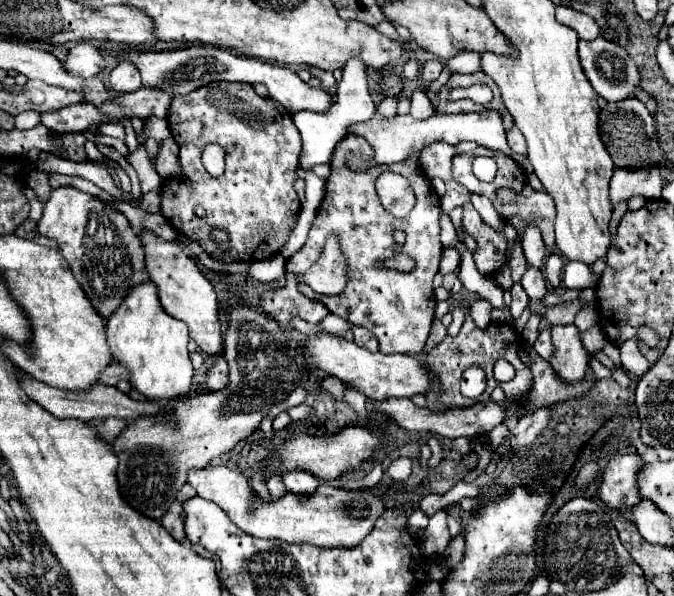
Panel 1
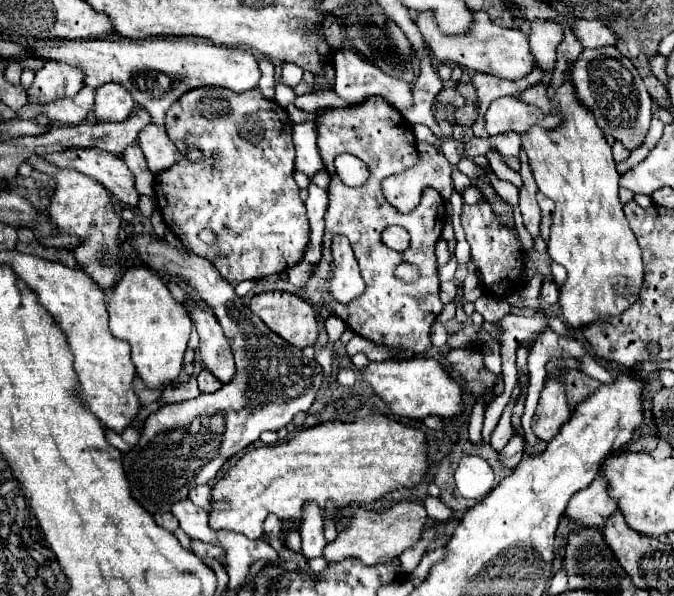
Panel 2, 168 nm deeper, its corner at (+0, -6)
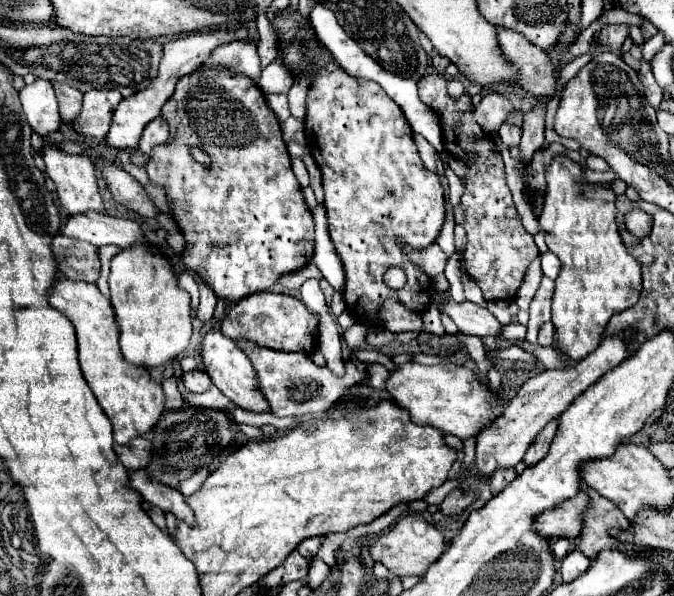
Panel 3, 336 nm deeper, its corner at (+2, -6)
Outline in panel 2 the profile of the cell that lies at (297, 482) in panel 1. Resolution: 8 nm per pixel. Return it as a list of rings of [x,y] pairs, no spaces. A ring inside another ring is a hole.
[[[304,502],[302,520],[300,520],[300,536],[302,536],[302,554],[310,560],[322,556],[322,548],[326,546],[324,530],[322,530],[322,514],[316,502]]]

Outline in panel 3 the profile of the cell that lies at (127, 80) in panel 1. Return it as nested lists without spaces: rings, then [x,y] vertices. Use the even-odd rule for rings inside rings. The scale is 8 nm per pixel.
[[[88,90],[84,94],[82,110],[72,122],[72,128],[84,138],[104,140],[110,128],[110,118],[120,100],[122,94],[118,94],[118,90]]]

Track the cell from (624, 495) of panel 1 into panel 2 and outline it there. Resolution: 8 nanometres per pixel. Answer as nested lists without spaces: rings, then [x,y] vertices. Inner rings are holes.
[[[602,474],[596,476],[588,488],[576,492],[566,508],[566,514],[580,526],[596,528],[602,528],[614,512],[620,512],[620,508],[616,500],[610,496],[606,478]]]

